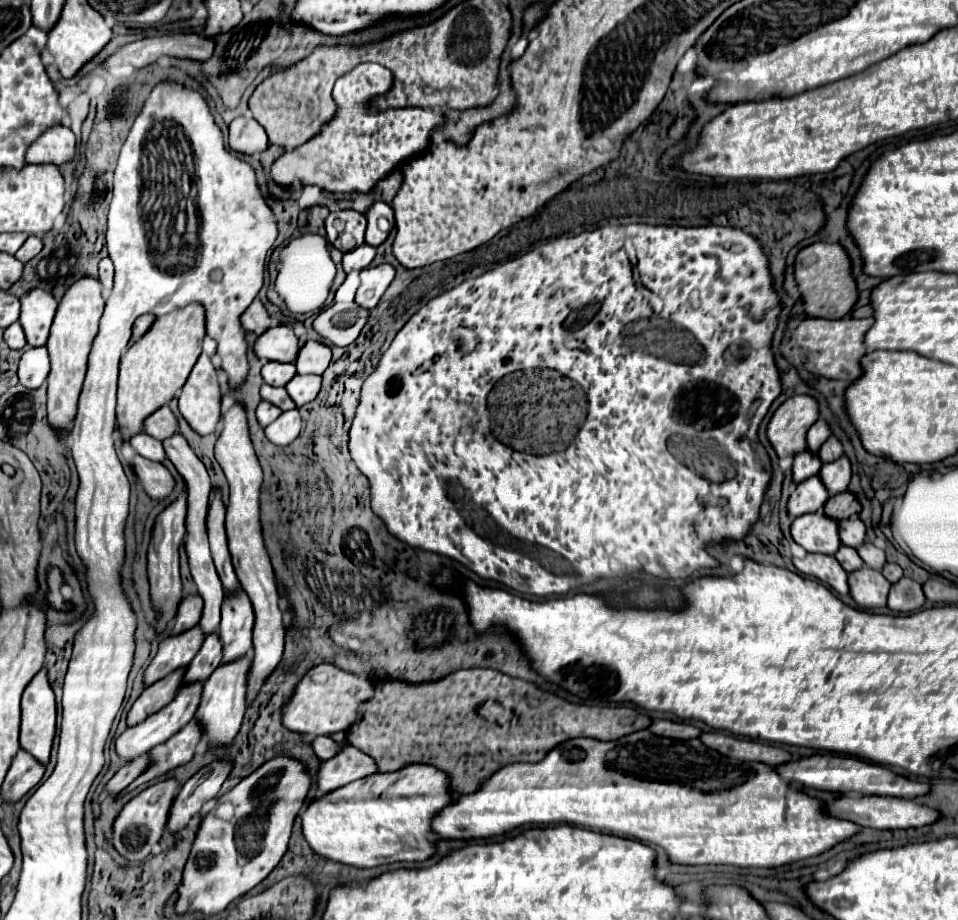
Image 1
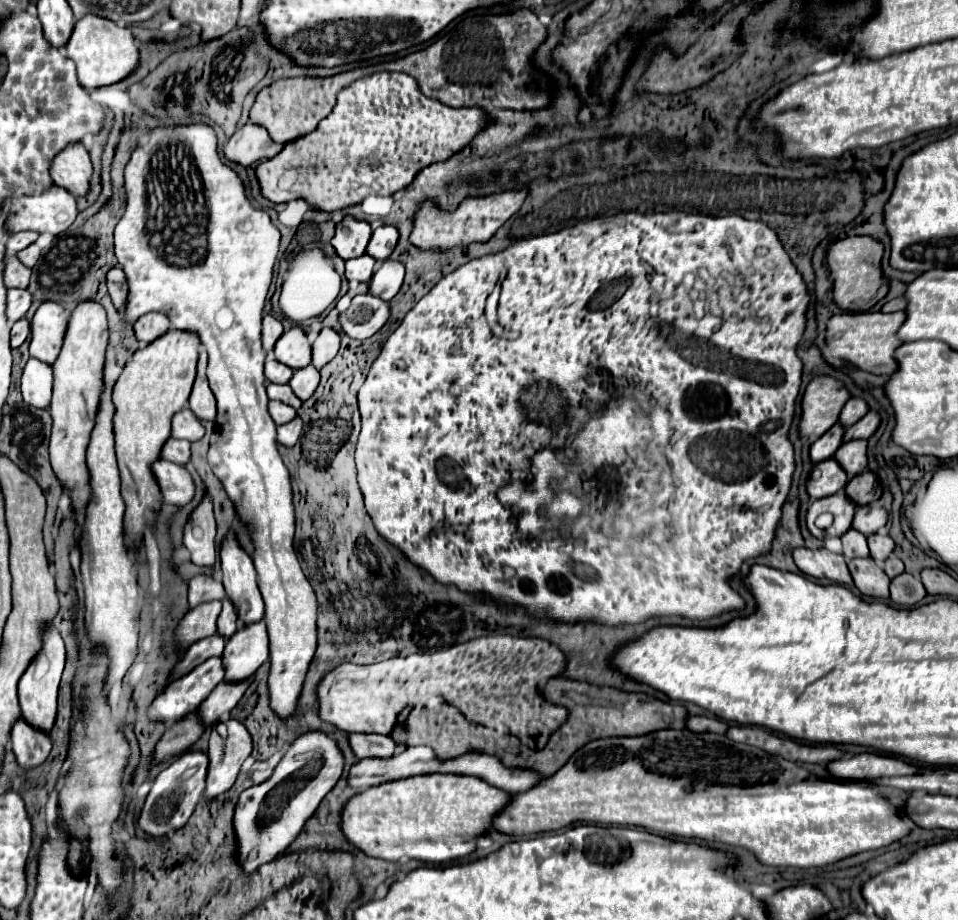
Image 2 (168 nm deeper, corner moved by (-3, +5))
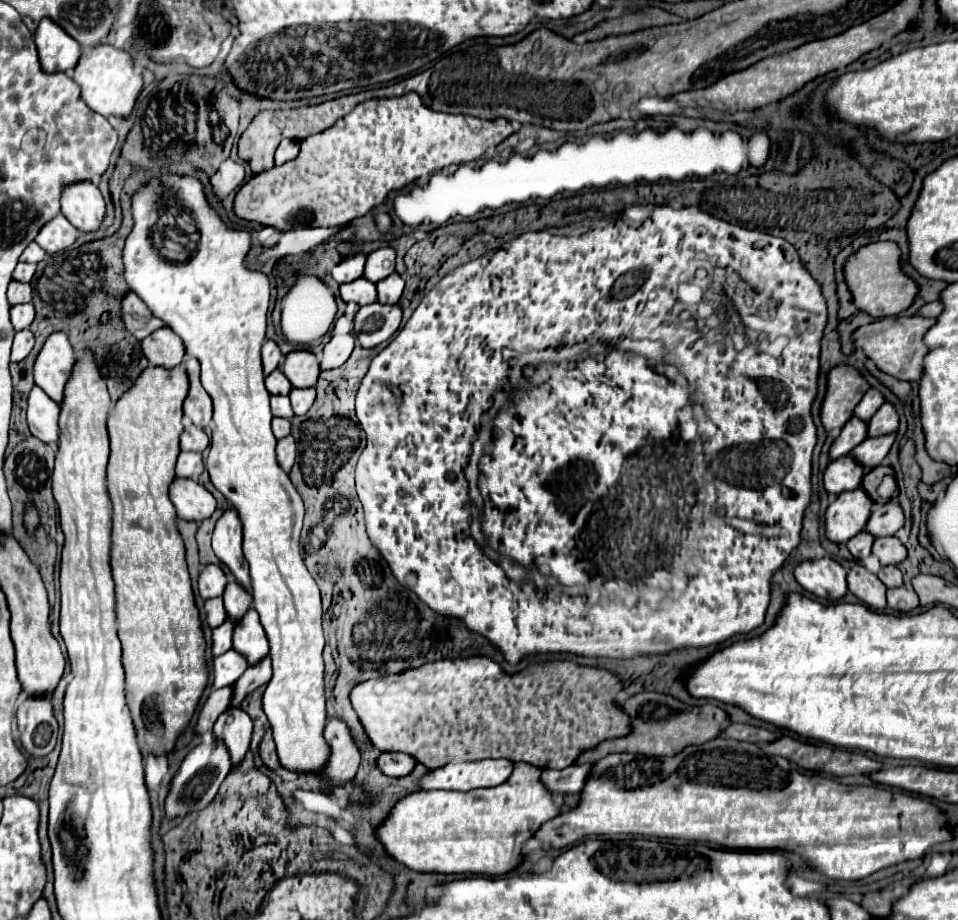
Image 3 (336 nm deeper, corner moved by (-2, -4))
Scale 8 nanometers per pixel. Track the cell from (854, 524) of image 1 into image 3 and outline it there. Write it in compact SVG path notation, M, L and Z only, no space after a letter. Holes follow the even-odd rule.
M896 498L886 504L878 504L866 524L872 536L894 536L904 526L904 510Z

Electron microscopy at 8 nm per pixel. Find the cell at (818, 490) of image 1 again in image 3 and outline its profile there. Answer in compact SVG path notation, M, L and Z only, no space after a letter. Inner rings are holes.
M852 454L832 460L824 472L824 486L830 494L840 494L844 490L854 490L862 484L864 466L852 458Z

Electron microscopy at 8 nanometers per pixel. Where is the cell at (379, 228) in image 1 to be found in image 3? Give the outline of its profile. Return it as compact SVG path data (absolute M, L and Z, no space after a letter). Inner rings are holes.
M380 248L380 250L372 252L366 258L364 278L368 278L374 284L388 278L394 272L394 258L396 258L396 252L392 248Z

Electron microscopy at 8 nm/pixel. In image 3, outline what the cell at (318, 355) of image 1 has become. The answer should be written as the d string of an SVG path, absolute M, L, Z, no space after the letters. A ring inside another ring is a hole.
M332 336L332 340L322 350L322 370L338 368L344 360L350 358L354 348L354 336Z

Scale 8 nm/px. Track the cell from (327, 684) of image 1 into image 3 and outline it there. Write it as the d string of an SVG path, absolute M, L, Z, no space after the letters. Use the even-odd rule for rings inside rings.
M480 656L438 660L416 670L366 680L350 692L350 700L366 734L380 752L410 754L428 770L442 768L450 762L486 758L506 758L510 762L528 762L538 768L564 770L572 766L584 750L592 750L604 740L622 738L632 732L630 716L622 710L622 702L618 700L622 688L622 680L612 672L578 666L574 662L534 664L508 676L494 660Z

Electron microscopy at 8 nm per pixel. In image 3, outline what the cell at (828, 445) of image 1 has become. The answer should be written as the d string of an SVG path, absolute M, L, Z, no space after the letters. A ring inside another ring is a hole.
M884 402L880 406L880 410L872 416L872 420L868 422L868 436L880 436L880 434L888 434L888 432L896 432L898 430L898 412L896 406L890 402Z

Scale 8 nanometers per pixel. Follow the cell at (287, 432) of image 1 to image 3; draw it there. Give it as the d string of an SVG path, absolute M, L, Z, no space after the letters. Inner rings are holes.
M286 436L282 440L278 440L276 444L276 460L280 464L280 468L284 472L290 472L292 466L294 466L294 460L296 460L296 442L292 436Z

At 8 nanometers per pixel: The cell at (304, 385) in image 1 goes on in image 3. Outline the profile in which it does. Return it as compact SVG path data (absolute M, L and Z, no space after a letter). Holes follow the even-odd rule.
M292 388L290 390L290 400L292 400L294 414L296 416L306 414L306 410L310 410L310 406L314 404L314 396L316 396L314 388Z

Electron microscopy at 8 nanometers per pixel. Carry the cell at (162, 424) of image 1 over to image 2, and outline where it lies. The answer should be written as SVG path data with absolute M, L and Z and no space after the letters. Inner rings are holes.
M183 407L171 419L171 437L197 441L197 439L203 437L203 425L187 407Z

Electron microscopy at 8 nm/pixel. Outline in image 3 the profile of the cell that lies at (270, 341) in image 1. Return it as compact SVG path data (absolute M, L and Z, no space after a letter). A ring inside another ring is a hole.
M300 350L300 352L290 352L286 356L282 372L286 374L286 378L294 388L312 388L318 382L320 368L312 352Z

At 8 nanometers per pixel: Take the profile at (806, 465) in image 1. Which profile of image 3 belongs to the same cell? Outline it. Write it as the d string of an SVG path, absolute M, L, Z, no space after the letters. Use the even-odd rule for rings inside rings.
M856 416L842 428L840 436L834 440L830 448L830 458L840 458L844 454L850 454L860 442L868 438L868 424Z

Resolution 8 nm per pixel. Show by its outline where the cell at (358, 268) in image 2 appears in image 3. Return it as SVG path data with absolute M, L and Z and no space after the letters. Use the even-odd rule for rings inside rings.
M358 278L356 282L340 286L340 298L344 302L356 302L358 306L366 306L376 302L376 286L366 278Z

